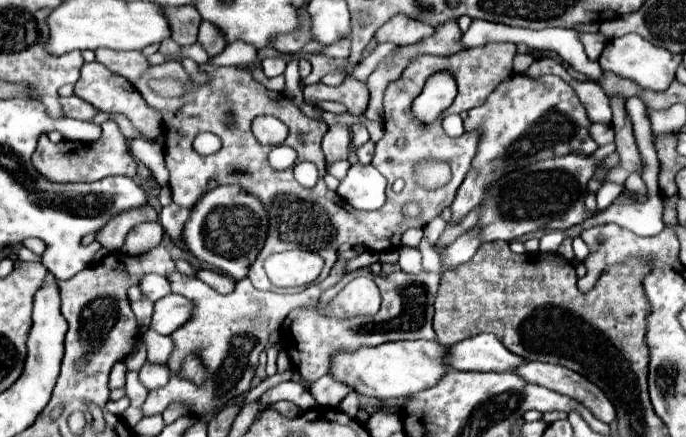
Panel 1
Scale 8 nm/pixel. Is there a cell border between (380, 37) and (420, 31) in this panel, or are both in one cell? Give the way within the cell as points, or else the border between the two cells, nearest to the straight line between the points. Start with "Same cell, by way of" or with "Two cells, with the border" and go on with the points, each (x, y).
Same cell, by way of (400, 36)

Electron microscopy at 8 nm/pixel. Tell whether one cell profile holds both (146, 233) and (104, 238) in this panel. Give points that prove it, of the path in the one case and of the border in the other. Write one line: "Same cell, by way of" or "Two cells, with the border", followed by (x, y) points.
Two cells, with the border (120, 252), (120, 249), (124, 246), (125, 240), (127, 239), (128, 233), (135, 226), (139, 226), (140, 223), (155, 223), (156, 221), (159, 221)

